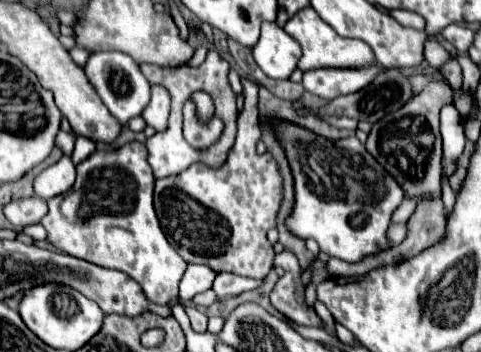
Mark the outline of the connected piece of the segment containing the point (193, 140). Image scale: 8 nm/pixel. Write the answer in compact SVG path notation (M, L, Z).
M185 102L183 116L185 116L183 134L185 134L185 140L193 148L209 148L209 146L213 146L221 138L223 124L221 124L219 118L213 118L209 124L197 122L197 118L195 118L195 106L191 102Z

